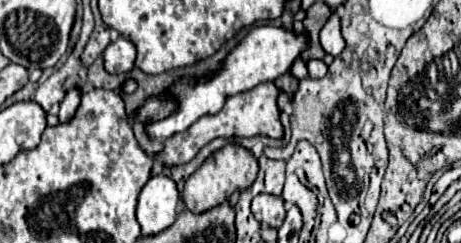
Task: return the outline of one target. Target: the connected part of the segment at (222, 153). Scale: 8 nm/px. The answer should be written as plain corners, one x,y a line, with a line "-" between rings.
229,143
219,151
215,151
211,157
207,157
203,165
189,175
183,189
183,201
187,209
191,209
193,213
207,211
215,205
221,205
229,195
235,193
235,189
247,189
255,181
257,171
259,171
259,163
253,157
253,153
241,145

